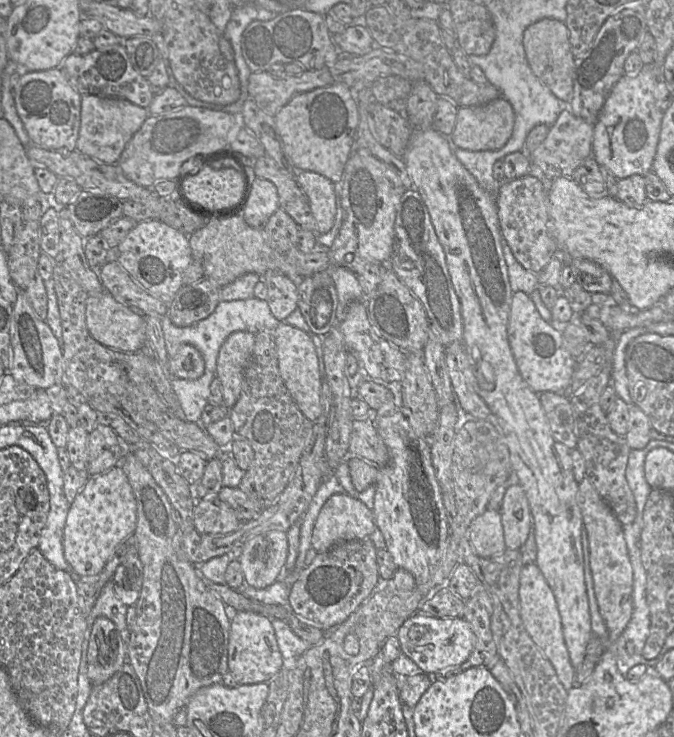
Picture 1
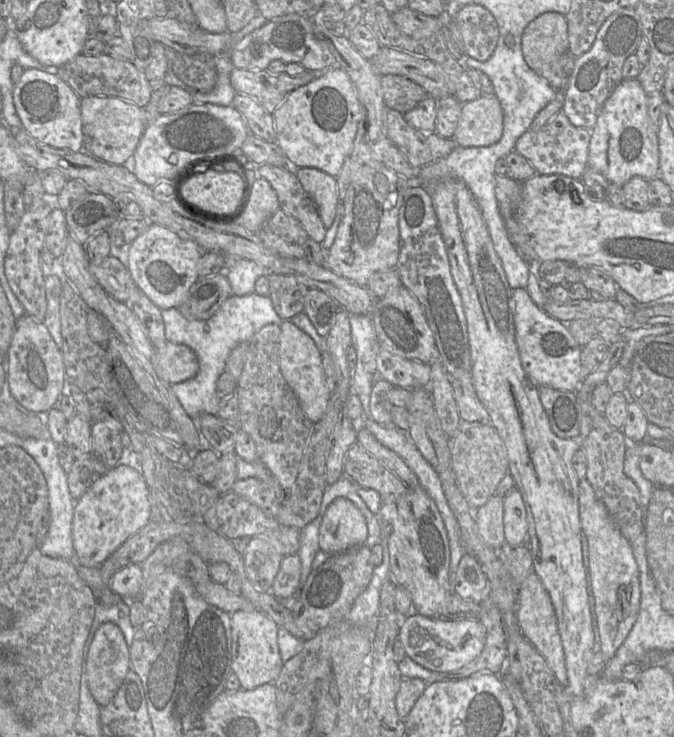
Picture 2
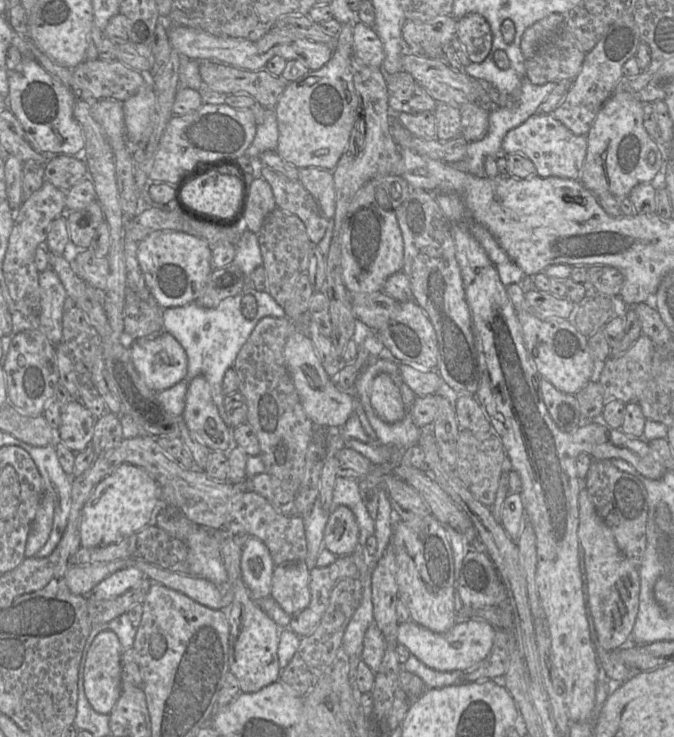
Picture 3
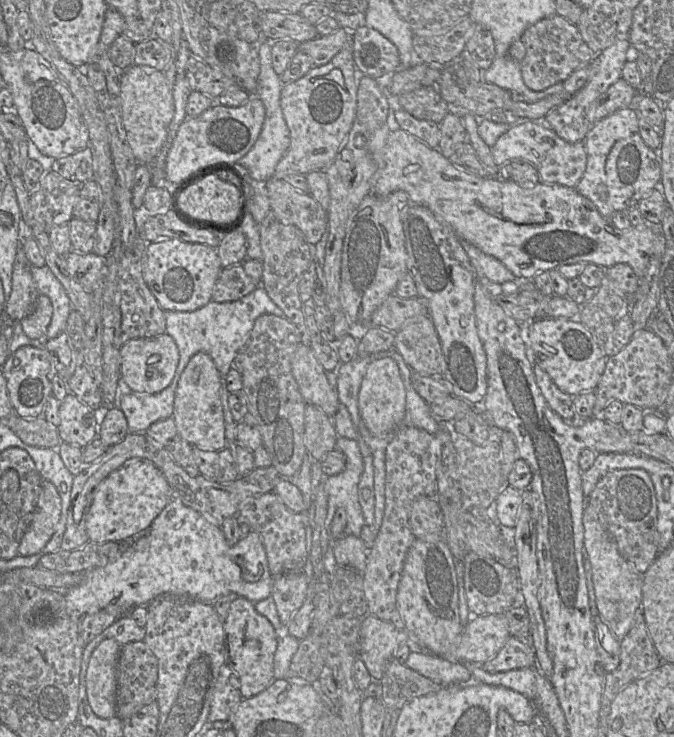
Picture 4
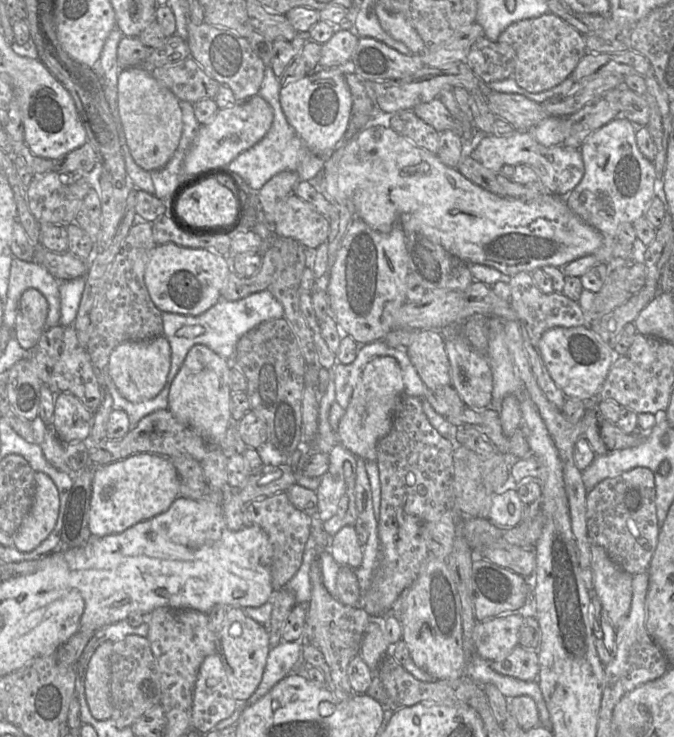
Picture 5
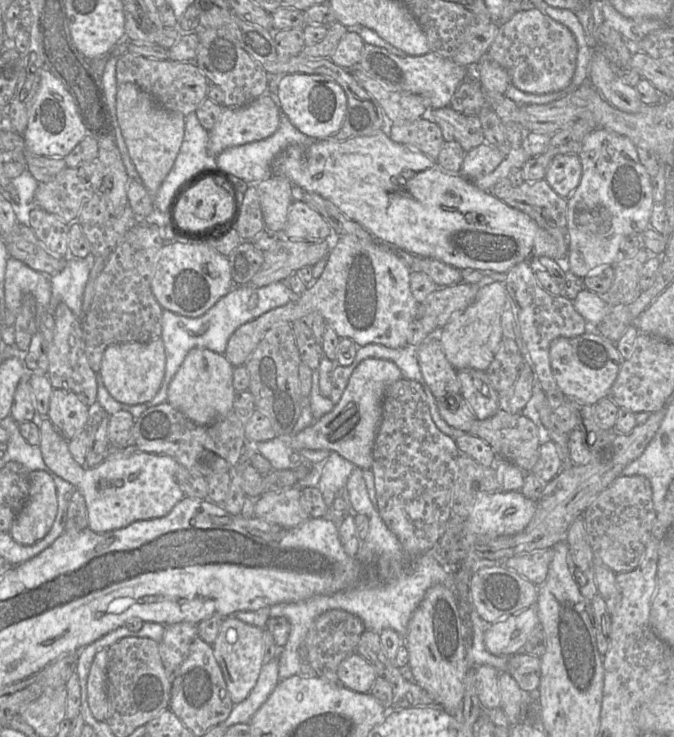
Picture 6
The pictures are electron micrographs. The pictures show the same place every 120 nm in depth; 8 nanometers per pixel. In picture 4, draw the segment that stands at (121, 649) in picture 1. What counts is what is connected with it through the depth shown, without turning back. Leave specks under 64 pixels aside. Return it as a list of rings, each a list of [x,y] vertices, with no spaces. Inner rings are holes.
[[[113,638],[104,639],[91,654],[86,673],[86,693],[94,714],[102,719],[116,715],[117,664],[121,646]]]

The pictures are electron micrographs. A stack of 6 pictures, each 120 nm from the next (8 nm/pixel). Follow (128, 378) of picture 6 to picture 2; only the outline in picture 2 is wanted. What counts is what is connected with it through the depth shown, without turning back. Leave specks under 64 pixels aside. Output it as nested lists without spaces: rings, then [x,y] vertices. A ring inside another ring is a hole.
[[[166,341],[155,348],[153,367],[158,377],[168,383],[181,383],[196,376],[199,363],[195,352],[184,344]]]

